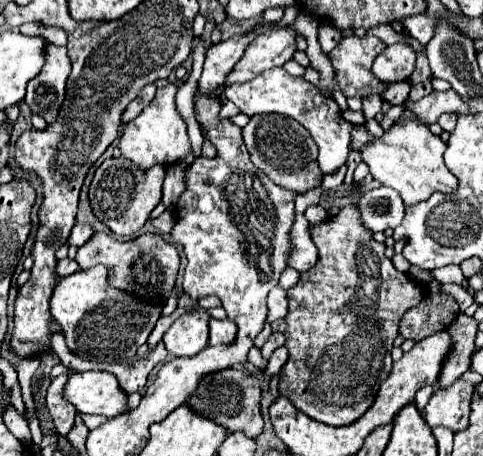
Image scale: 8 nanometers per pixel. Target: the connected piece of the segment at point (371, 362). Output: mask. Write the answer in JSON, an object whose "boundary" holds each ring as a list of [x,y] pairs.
{"boundary":[[[350,202],[322,224],[312,226],[310,232],[318,248],[318,262],[308,272],[302,272],[298,286],[288,292],[288,316],[284,318],[288,326],[284,330],[288,362],[280,370],[280,396],[286,396],[300,412],[318,422],[346,426],[372,406],[380,384],[388,378],[392,370],[390,350],[400,334],[400,318],[422,302],[424,286],[394,268],[392,260],[384,254],[386,246],[376,242],[372,232],[360,224],[356,202]]]}

